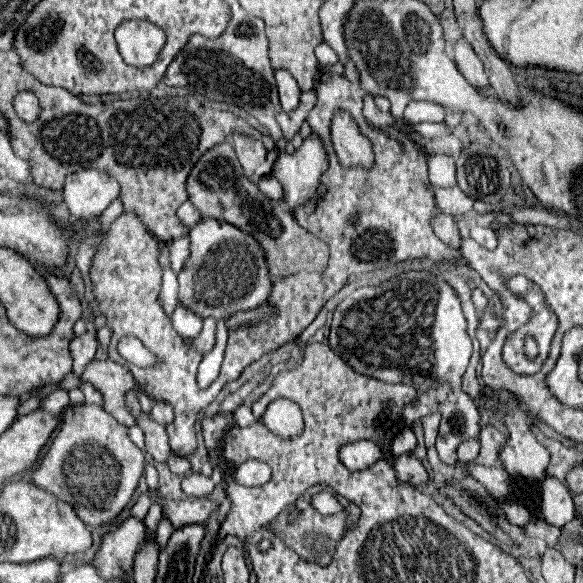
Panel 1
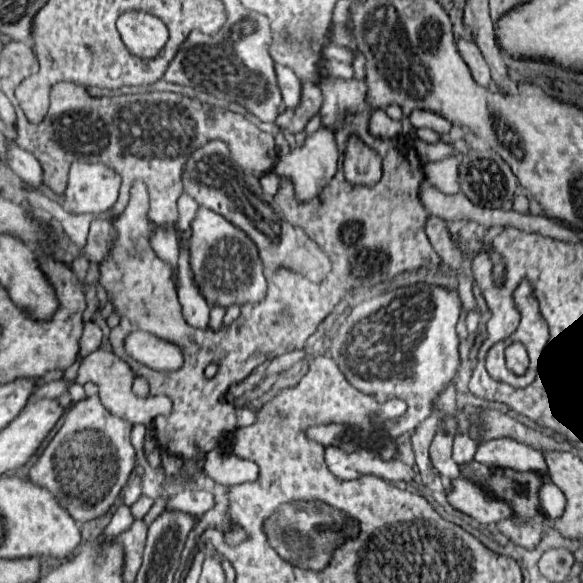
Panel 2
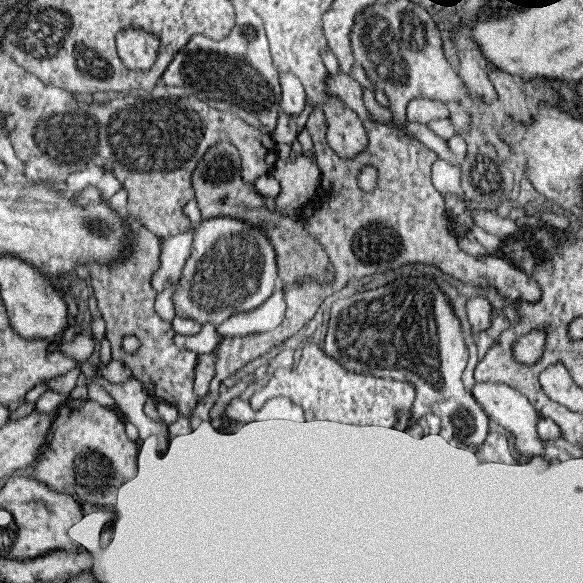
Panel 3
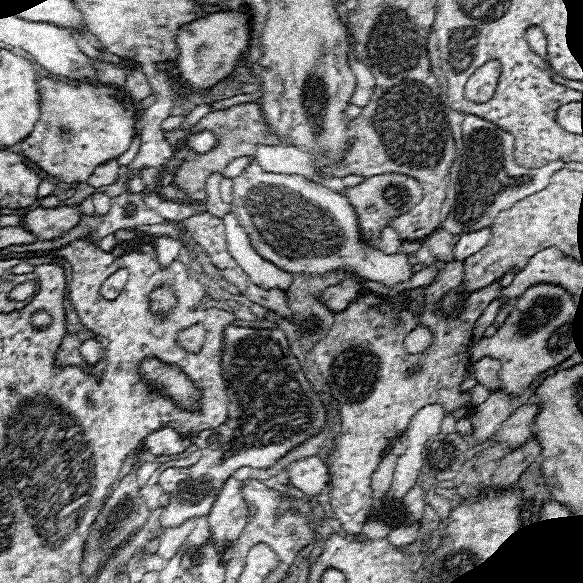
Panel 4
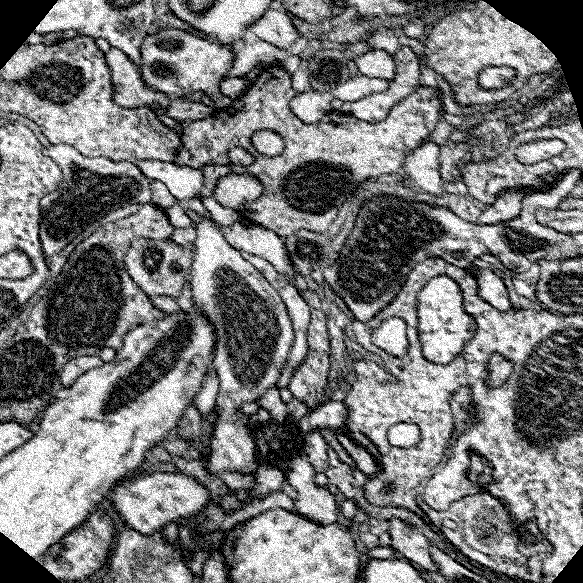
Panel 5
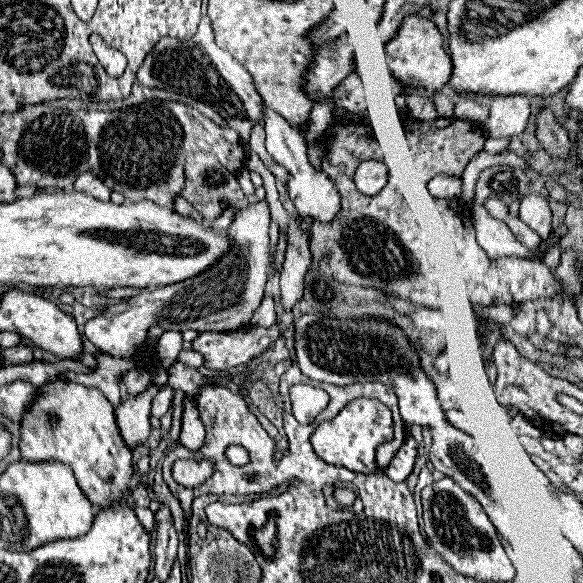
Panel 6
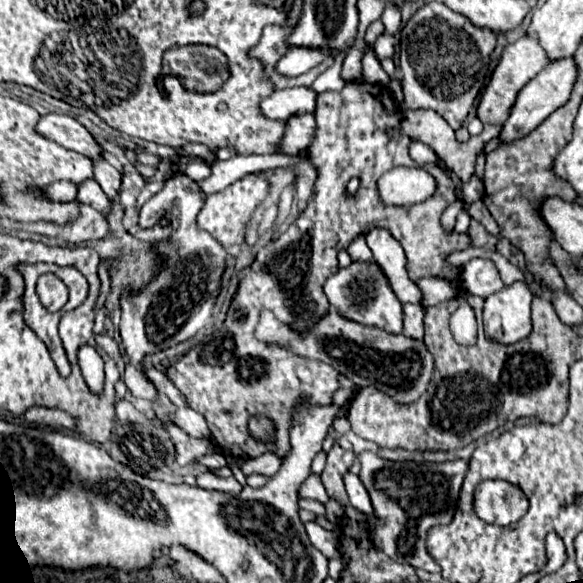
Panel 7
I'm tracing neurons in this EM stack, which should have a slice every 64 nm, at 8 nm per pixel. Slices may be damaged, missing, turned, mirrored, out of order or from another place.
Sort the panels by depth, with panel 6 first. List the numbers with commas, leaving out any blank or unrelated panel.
6, 5, 4, 3, 1, 2, 7

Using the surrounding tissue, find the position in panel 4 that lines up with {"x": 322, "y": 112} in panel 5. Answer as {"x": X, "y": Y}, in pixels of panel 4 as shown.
{"x": 409, "y": 433}

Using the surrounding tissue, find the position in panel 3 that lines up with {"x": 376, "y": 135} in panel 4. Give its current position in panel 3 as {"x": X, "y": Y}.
{"x": 154, "y": 173}

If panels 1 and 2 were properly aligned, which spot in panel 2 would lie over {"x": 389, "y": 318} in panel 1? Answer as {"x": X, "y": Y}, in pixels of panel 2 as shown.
{"x": 383, "y": 336}

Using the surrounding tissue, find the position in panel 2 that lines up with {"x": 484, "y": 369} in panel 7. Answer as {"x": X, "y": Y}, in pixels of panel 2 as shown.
{"x": 128, "y": 150}

